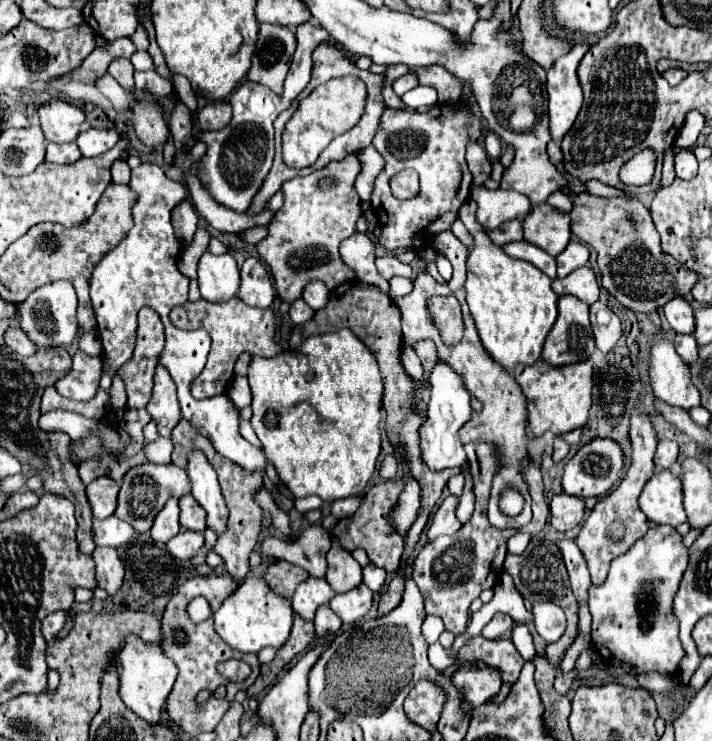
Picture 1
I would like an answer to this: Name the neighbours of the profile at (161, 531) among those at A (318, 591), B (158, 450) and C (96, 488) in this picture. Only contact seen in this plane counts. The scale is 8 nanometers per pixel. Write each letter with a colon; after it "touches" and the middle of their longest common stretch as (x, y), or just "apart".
A: apart
B: apart
C: apart

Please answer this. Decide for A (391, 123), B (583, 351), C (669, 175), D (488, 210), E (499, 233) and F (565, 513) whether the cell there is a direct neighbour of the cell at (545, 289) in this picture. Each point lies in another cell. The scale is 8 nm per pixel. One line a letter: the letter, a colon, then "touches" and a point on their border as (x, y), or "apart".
A: touches (459, 210)
B: touches (551, 327)
C: apart
D: touches (476, 214)
E: touches (491, 239)
F: apart

